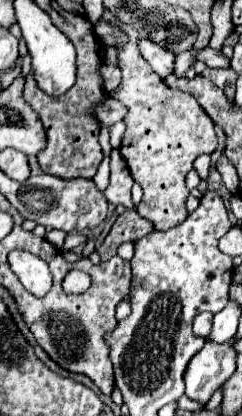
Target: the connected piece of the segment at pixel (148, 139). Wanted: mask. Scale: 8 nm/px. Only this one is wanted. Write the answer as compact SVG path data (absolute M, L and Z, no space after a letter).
M126 24L120 26L128 32L128 42L118 48L122 82L112 92L112 96L124 102L128 108L120 154L126 160L134 182L138 182L144 190L142 202L136 206L138 214L150 220L156 230L168 230L180 224L188 214L184 204L190 196L190 190L186 188L184 178L192 170L192 162L200 154L212 154L218 146L218 140L210 116L202 110L196 98L168 88L138 52L138 32Z

